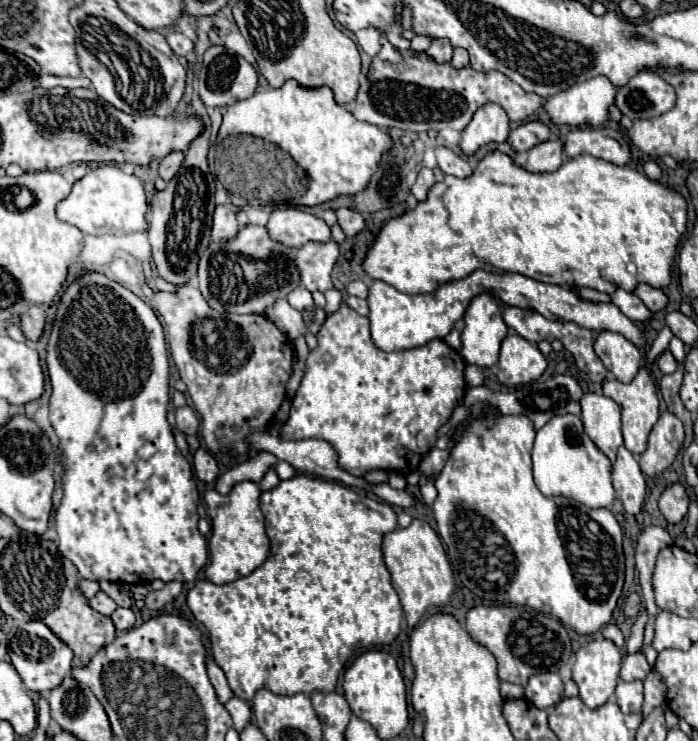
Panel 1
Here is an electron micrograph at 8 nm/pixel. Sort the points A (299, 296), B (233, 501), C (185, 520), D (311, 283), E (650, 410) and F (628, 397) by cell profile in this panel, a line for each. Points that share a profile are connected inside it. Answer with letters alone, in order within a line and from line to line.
A
B
C
D
E F

